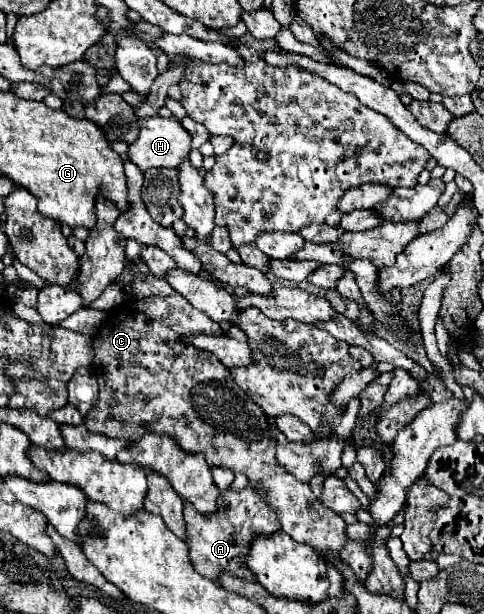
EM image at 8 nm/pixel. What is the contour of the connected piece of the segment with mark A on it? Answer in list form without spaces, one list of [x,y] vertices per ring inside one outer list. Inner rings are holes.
[[[247,484],[243,490],[225,490],[223,496],[219,496],[219,510],[213,514],[199,514],[189,502],[185,502],[183,520],[189,558],[195,570],[211,580],[219,580],[223,570],[237,578],[255,580],[255,574],[245,564],[249,544],[255,534],[273,534],[279,530],[279,516],[263,500],[261,488],[253,488],[251,484]]]

